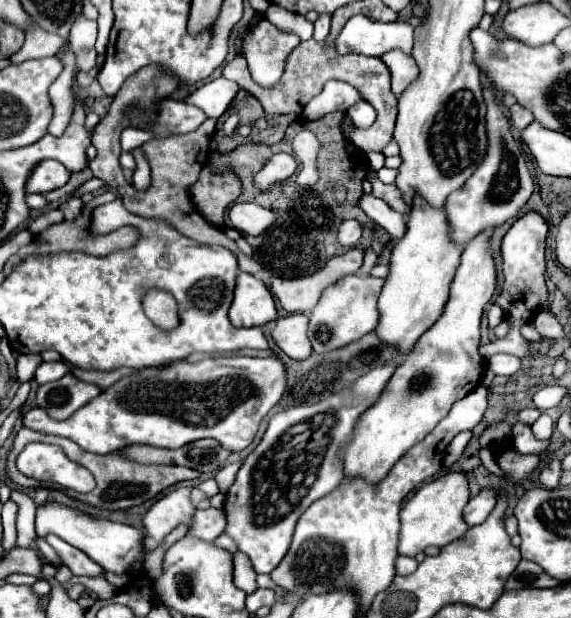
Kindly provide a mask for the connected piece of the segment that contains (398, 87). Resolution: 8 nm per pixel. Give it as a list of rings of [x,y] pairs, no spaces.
[[[392,50],[382,56],[392,74],[392,94],[398,98],[412,82],[418,78],[418,66],[412,56],[402,54],[400,50]]]

